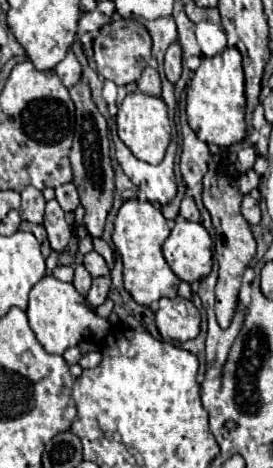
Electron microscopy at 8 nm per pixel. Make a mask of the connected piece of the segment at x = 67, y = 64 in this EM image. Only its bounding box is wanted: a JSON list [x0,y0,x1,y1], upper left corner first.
[54,51,82,89]

